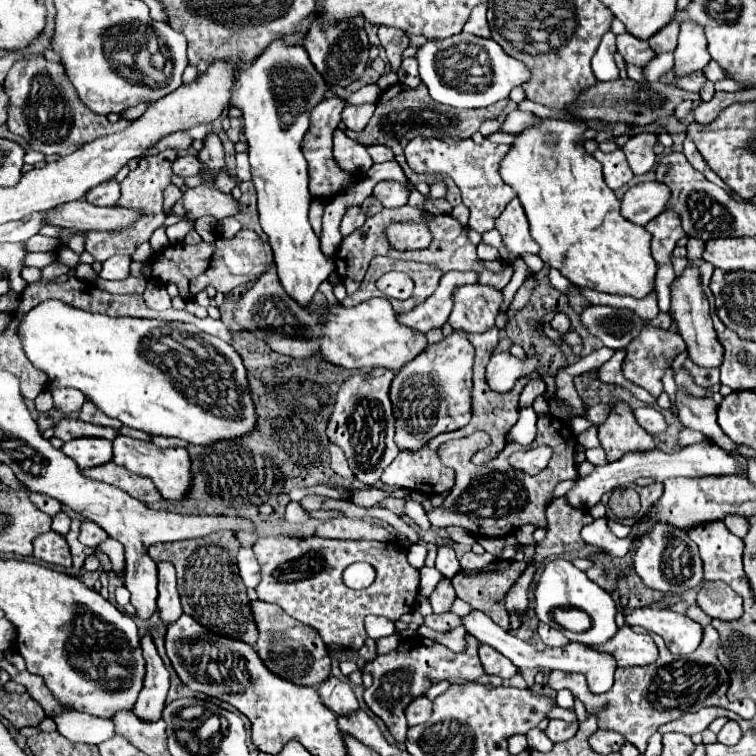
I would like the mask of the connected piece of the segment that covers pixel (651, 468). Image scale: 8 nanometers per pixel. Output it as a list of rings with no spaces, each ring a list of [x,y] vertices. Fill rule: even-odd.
[[[703,440],[699,444],[685,446],[685,448],[677,450],[675,454],[665,454],[661,450],[651,450],[651,452],[639,452],[639,454],[625,454],[625,458],[621,458],[619,462],[605,464],[605,466],[595,466],[589,476],[579,478],[575,482],[575,486],[566,493],[565,497],[573,508],[589,510],[591,506],[595,506],[601,500],[601,496],[605,492],[609,492],[613,488],[619,488],[619,486],[627,486],[641,476],[651,476],[653,480],[663,482],[665,478],[675,478],[675,476],[699,478],[699,476],[725,476],[725,474],[729,474],[729,476],[731,474],[743,474],[741,462],[735,460],[731,454],[723,452],[711,440]]]

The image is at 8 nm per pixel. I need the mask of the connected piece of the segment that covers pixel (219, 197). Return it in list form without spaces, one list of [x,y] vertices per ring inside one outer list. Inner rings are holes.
[[[215,182],[199,184],[197,188],[187,190],[173,208],[173,214],[179,214],[179,216],[187,214],[193,220],[207,216],[207,214],[221,220],[227,216],[235,216],[239,212],[241,212],[239,200],[235,200],[231,194],[221,192],[215,186]],[[181,202],[183,202],[183,208],[181,208]]]

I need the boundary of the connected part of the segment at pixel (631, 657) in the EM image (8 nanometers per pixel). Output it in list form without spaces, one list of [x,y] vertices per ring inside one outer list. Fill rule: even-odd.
[[[627,622],[623,628],[617,630],[611,642],[605,642],[601,646],[591,646],[591,648],[613,654],[617,666],[645,666],[655,662],[655,658],[659,656],[651,636],[635,634]]]

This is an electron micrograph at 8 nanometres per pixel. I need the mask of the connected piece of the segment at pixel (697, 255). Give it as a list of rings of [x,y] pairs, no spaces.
[[[689,238],[689,242],[687,242],[687,258],[689,260],[701,260],[703,248],[705,248],[705,242],[703,240]]]

